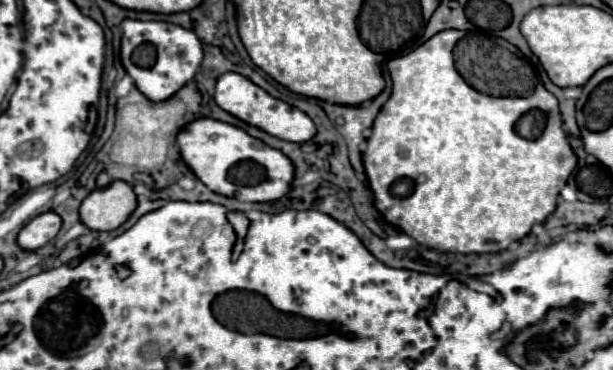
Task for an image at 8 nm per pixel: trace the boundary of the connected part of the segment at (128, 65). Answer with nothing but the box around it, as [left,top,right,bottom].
[120,19,202,101]

